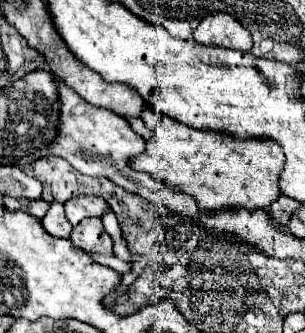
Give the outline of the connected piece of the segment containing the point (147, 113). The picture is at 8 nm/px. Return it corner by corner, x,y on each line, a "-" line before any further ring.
145,102
143,110
141,110
141,120
147,124
149,130
153,130
153,128
159,124
161,114
155,114
155,110
151,110
151,106
147,106
147,102

